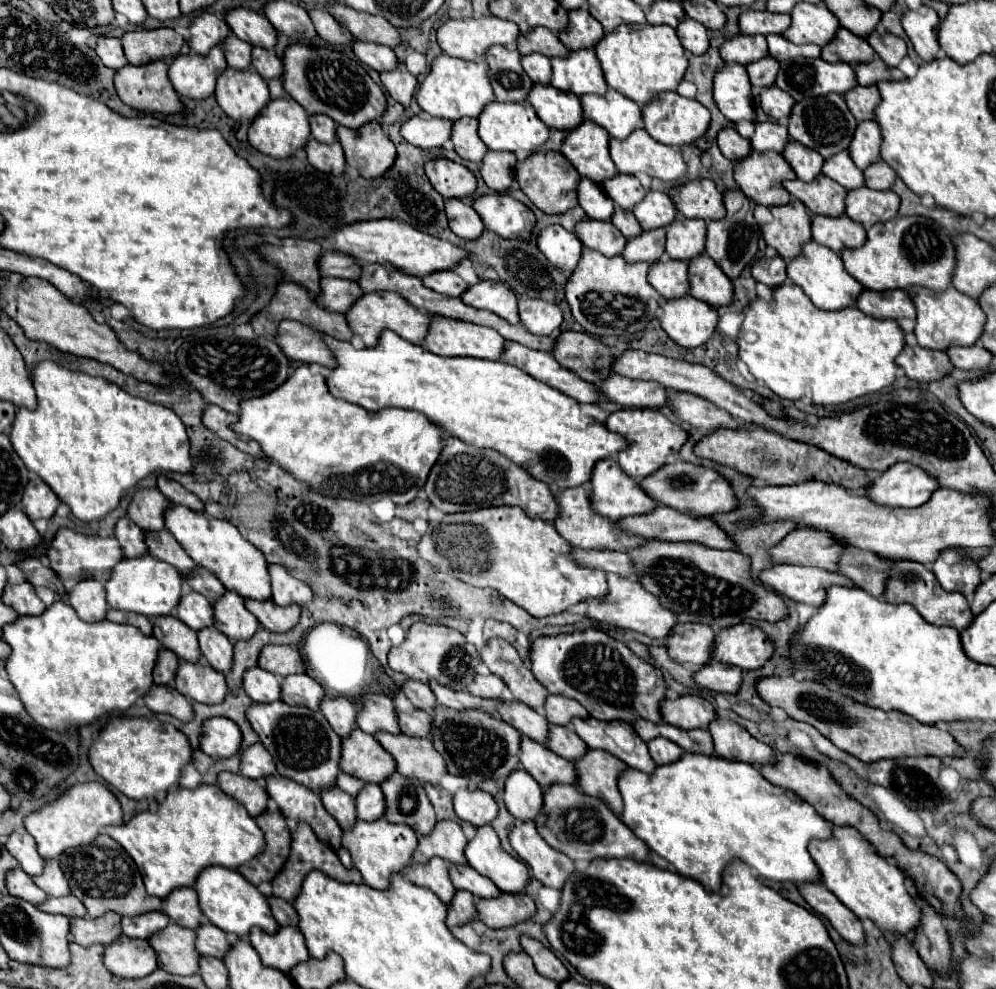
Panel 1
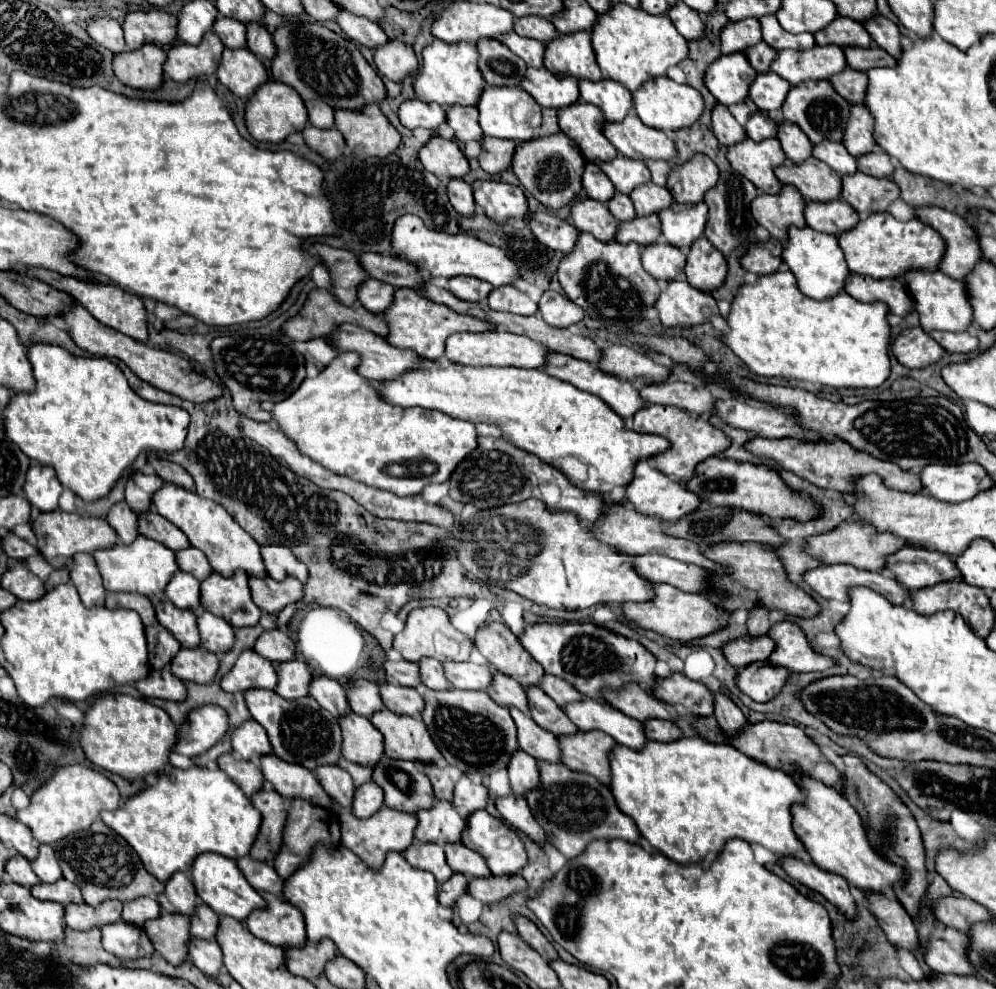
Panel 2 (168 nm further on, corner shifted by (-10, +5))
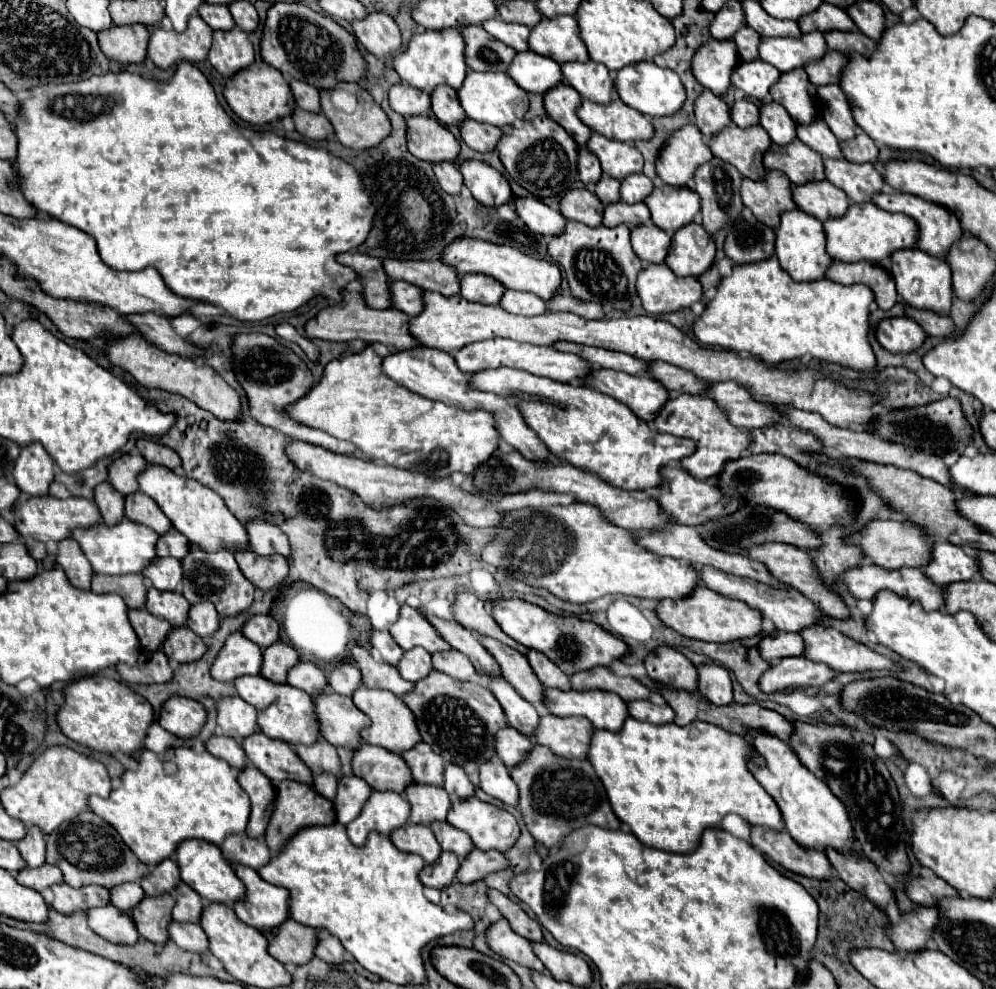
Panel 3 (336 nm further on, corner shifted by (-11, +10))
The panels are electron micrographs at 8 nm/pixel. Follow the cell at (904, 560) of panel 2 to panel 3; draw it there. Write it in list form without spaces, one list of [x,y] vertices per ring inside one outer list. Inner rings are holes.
[[[937,541],[933,545],[933,561],[925,567],[925,575],[945,587],[957,581],[969,581],[979,575],[979,563],[975,557],[969,557],[961,547]]]

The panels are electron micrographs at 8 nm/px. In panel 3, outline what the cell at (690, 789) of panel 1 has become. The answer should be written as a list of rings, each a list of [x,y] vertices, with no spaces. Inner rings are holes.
[[[627,717],[621,731],[595,731],[587,759],[591,761],[597,777],[603,781],[609,803],[617,819],[629,825],[631,833],[645,845],[671,851],[689,853],[697,847],[701,833],[707,827],[719,827],[727,813],[741,815],[751,825],[765,825],[771,829],[783,829],[783,817],[771,795],[759,785],[759,781],[747,771],[747,759],[751,757],[751,745],[721,727],[703,721],[691,721],[685,727],[675,723],[653,725]]]

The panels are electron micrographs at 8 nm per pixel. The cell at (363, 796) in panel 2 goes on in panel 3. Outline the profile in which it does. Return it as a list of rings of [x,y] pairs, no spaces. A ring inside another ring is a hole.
[[[349,775],[349,777],[341,777],[339,785],[337,785],[337,795],[333,799],[335,805],[335,813],[337,813],[337,821],[341,825],[351,823],[363,809],[363,803],[369,799],[371,795],[371,787],[365,785],[363,779]]]

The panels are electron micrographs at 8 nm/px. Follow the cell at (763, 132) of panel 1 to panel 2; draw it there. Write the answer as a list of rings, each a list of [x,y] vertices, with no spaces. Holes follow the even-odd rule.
[[[754,114],[750,116],[748,124],[746,124],[746,134],[748,138],[760,142],[760,140],[766,140],[766,138],[776,138],[776,130],[778,130],[778,124],[764,116],[764,114]]]

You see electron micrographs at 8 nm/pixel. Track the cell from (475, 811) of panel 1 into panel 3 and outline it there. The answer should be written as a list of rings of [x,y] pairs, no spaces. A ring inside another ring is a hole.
[[[445,765],[445,773],[443,773],[443,789],[451,795],[451,799],[465,799],[475,795],[475,787],[469,781],[469,777],[465,775],[465,771],[459,765]]]

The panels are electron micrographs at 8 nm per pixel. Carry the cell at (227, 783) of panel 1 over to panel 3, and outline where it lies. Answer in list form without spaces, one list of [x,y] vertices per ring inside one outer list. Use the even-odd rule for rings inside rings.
[[[213,735],[213,737],[209,737],[205,747],[211,755],[225,759],[231,765],[231,769],[235,769],[235,771],[241,771],[245,767],[247,757],[245,757],[241,745],[235,739],[223,737],[223,735]]]

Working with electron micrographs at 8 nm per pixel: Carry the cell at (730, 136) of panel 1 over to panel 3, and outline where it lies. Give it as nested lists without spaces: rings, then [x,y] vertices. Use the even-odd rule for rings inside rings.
[[[705,89],[695,99],[693,109],[695,109],[695,125],[699,127],[699,131],[705,137],[711,137],[713,133],[721,131],[723,127],[731,123],[727,103],[721,97],[717,97],[715,93],[711,93],[709,89]]]

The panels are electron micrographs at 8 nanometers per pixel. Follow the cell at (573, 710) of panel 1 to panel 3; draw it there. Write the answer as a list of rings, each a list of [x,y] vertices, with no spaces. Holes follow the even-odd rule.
[[[531,649],[527,653],[527,659],[529,659],[531,669],[539,677],[539,681],[543,683],[543,687],[555,687],[555,689],[561,689],[561,691],[569,691],[571,689],[569,677],[551,659],[543,657],[543,653]]]

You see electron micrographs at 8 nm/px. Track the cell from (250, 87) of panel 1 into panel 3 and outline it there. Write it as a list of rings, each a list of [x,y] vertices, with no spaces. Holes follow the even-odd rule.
[[[237,27],[229,31],[215,31],[213,45],[209,49],[209,61],[223,77],[231,77],[233,73],[249,67],[255,61],[249,35]]]

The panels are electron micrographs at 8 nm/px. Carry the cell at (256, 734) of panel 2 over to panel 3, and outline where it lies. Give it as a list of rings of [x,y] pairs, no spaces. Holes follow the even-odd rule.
[[[221,697],[217,701],[217,725],[223,735],[241,741],[257,731],[257,715],[241,697]]]

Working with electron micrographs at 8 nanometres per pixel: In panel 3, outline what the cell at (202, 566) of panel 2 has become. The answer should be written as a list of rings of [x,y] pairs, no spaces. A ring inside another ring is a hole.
[[[169,529],[165,535],[159,535],[159,545],[157,545],[157,555],[159,557],[177,557],[183,559],[189,551],[189,541],[183,537],[177,529]]]

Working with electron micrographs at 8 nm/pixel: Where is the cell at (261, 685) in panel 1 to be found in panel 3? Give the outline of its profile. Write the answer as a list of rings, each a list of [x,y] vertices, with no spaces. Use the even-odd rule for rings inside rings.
[[[231,633],[223,645],[223,651],[219,651],[211,663],[211,677],[217,681],[233,681],[241,675],[259,675],[261,661],[263,657],[259,645],[241,633]]]

